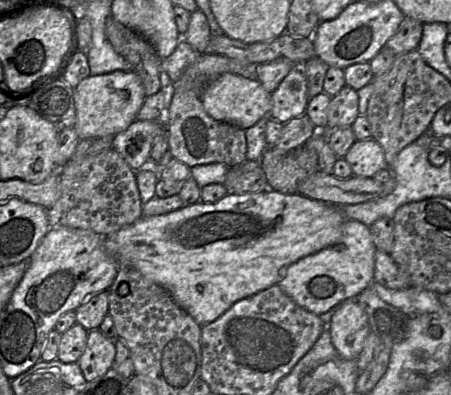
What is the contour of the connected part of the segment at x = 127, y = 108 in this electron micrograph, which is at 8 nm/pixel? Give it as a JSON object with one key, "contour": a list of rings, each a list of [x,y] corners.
{"contour":[[[116,70],[101,75],[89,75],[74,88],[76,122],[74,128],[80,140],[115,136],[135,120],[146,98],[140,77],[133,71]]]}

